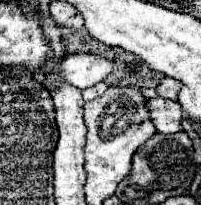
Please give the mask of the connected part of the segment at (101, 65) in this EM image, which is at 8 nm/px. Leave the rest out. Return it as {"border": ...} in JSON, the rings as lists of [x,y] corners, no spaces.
{"border":[[[74,54],[74,56],[64,56],[58,62],[56,72],[44,74],[42,88],[46,90],[56,90],[58,84],[72,84],[80,90],[94,86],[96,82],[104,80],[112,72],[112,62],[100,56],[92,54]]]}

